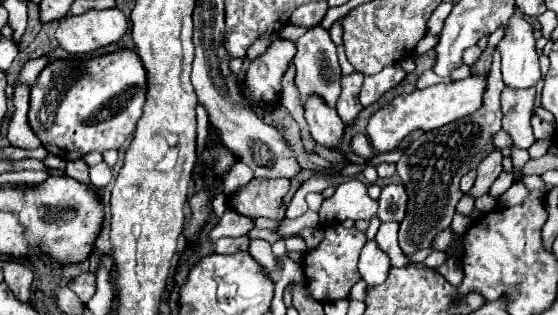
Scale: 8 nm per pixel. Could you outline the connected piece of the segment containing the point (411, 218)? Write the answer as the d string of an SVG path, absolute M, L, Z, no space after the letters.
M494 53L488 89L484 93L484 105L472 117L464 117L448 127L426 131L420 139L412 141L410 147L402 153L398 161L398 175L404 181L408 193L406 217L400 223L400 249L404 255L416 253L416 249L428 247L434 237L448 229L456 213L456 203L462 197L460 179L470 169L476 169L478 163L494 149L490 139L502 129L502 111L500 111L500 93L504 89L500 73L500 55Z

